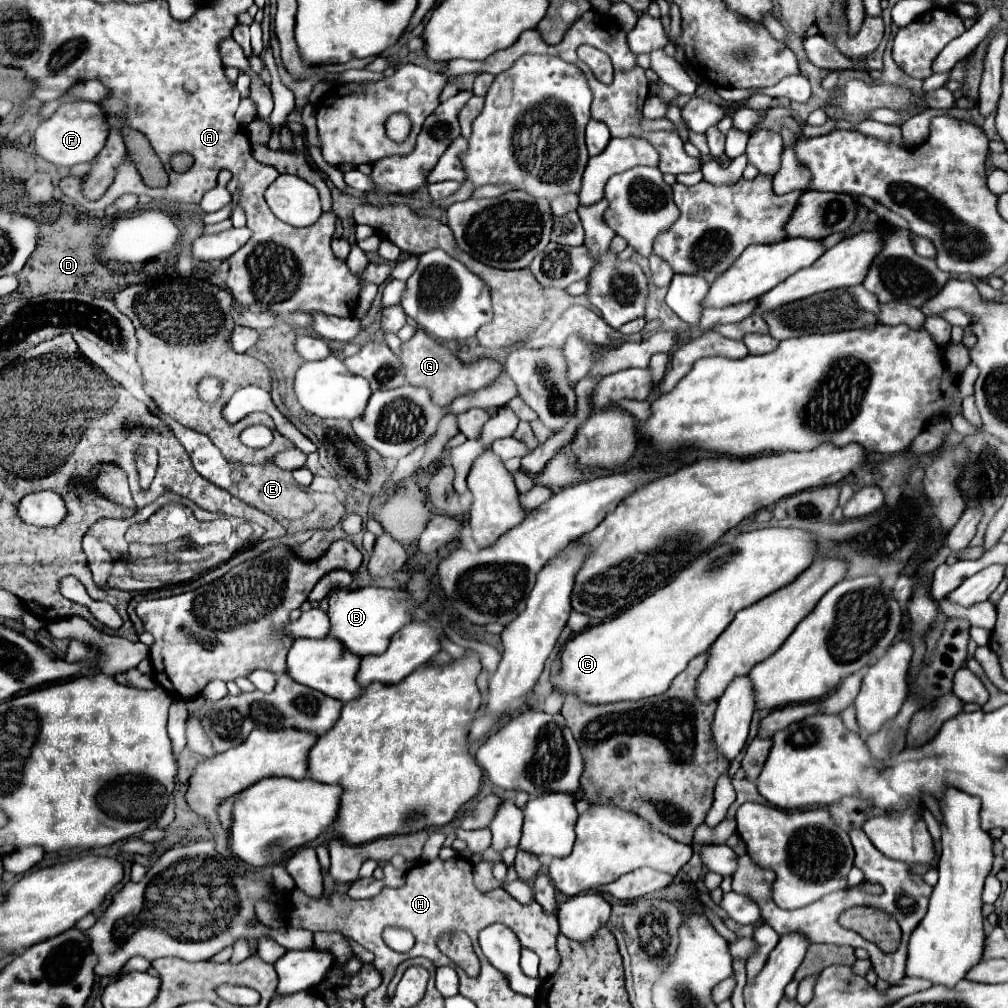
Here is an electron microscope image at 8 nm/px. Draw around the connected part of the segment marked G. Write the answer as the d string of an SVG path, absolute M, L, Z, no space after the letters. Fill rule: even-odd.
M420 329L416 331L416 335L410 341L402 343L400 359L406 367L408 383L416 385L416 387L426 387L430 391L432 401L440 407L450 405L456 397L460 397L464 393L472 393L472 391L490 387L504 371L500 361L488 359L488 357L480 357L470 363L464 363L446 345L438 343L434 337L430 337L426 331L420 331Z

